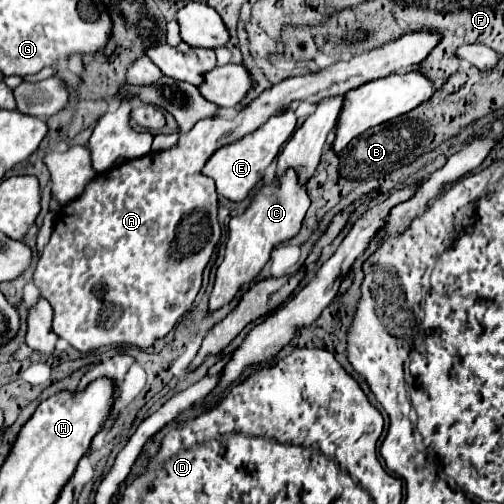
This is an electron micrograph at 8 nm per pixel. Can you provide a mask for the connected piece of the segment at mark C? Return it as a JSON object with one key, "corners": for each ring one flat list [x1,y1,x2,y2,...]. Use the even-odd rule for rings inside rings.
{"corners":[[291,169,285,171,285,175,275,177,271,183,265,183,263,187,255,189,249,207,229,221,229,239,225,245,223,263,217,267,217,279,209,299,209,311,217,311,225,303,229,303,243,283,249,283,259,275,263,265,269,261,273,247,299,233,307,209,307,189,299,185,297,173]]}

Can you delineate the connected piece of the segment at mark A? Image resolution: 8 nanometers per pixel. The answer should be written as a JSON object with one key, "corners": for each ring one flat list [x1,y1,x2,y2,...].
{"corners":[[413,31,377,49,357,53,349,61,339,61,323,71,285,79,265,89,233,119,225,119,221,115,213,119,201,119,191,131,181,133,179,141,171,149,151,151,145,157,125,161,91,179,81,197,61,207,59,221,53,225,51,241,45,245,33,273,33,281,39,287,41,297,45,297,53,307,51,329,57,333,57,337,65,339,71,347,83,353,123,343,147,349,157,339,163,339,191,309,191,303,201,289,203,269,209,263,213,249,221,237,221,227,217,223,219,203,215,183,213,179,201,175,205,161,215,153,215,149,255,131,271,115,281,111,295,111,299,103,317,103,333,95,345,95,363,83,417,65,429,55,429,51,433,51,439,41,441,35,435,31]]}

